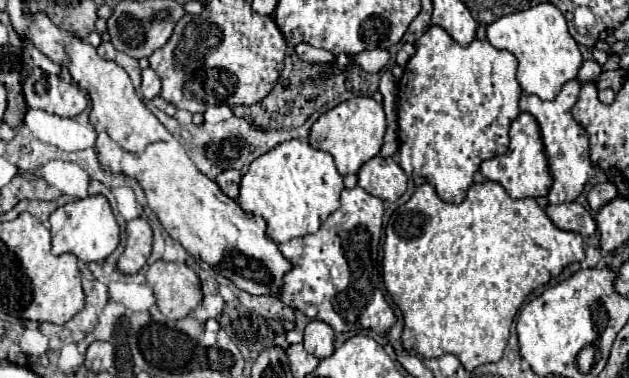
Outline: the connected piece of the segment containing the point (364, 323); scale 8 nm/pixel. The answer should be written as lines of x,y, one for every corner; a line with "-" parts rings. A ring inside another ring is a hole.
359,185
355,189
343,189
341,207
323,221
317,233
279,245
279,251
293,265
283,275
279,299
309,319
331,325
335,333
371,329
387,335
397,319
379,287
377,243
373,237
381,237
381,219
383,201
379,197
369,195

